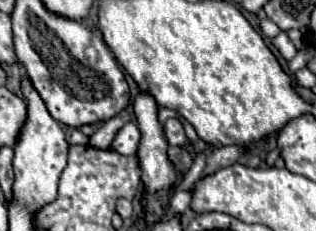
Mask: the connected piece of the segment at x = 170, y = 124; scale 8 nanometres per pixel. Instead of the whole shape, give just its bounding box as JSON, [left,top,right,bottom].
[164,118,186,146]

